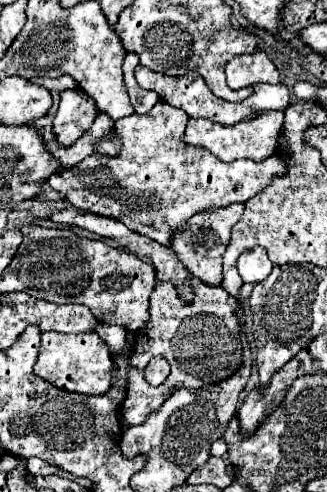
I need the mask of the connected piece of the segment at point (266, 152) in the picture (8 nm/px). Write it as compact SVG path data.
M264 110L264 112L256 114L256 118L242 120L234 126L222 126L222 124L206 120L206 118L198 118L198 120L190 118L186 134L184 134L184 142L206 148L225 163L232 162L236 158L252 158L252 160L260 162L276 152L278 130L282 128L282 122L284 122L284 110Z

